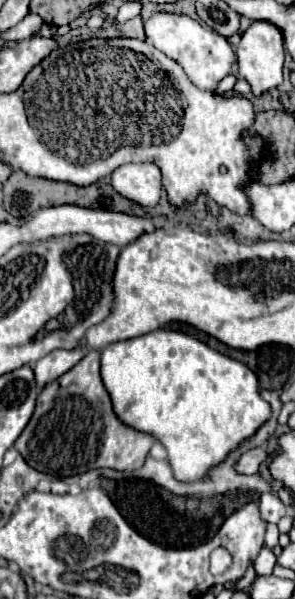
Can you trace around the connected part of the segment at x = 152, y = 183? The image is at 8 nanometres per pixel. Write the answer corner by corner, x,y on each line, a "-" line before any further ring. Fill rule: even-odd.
123,164
111,172
111,186
143,208
155,206
161,196
161,170
155,164

